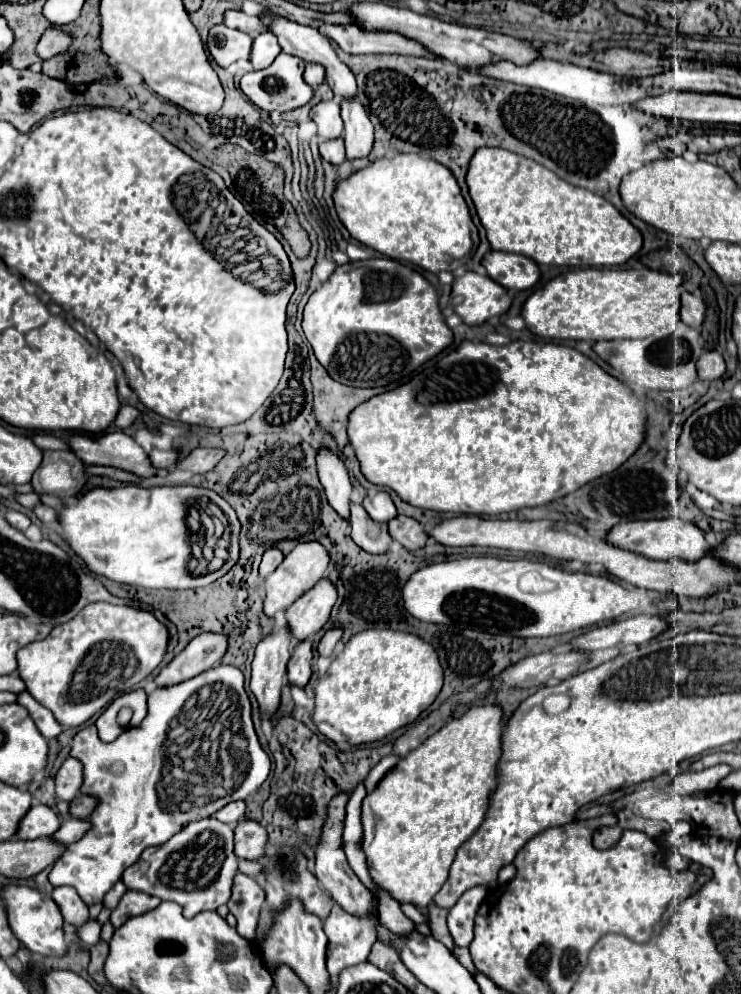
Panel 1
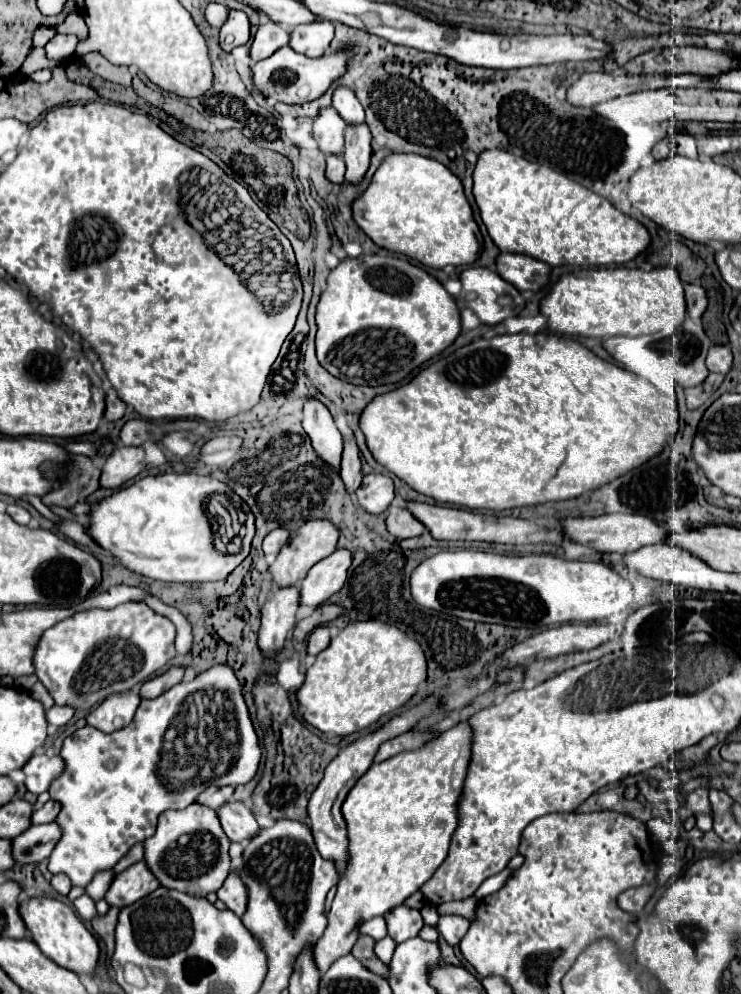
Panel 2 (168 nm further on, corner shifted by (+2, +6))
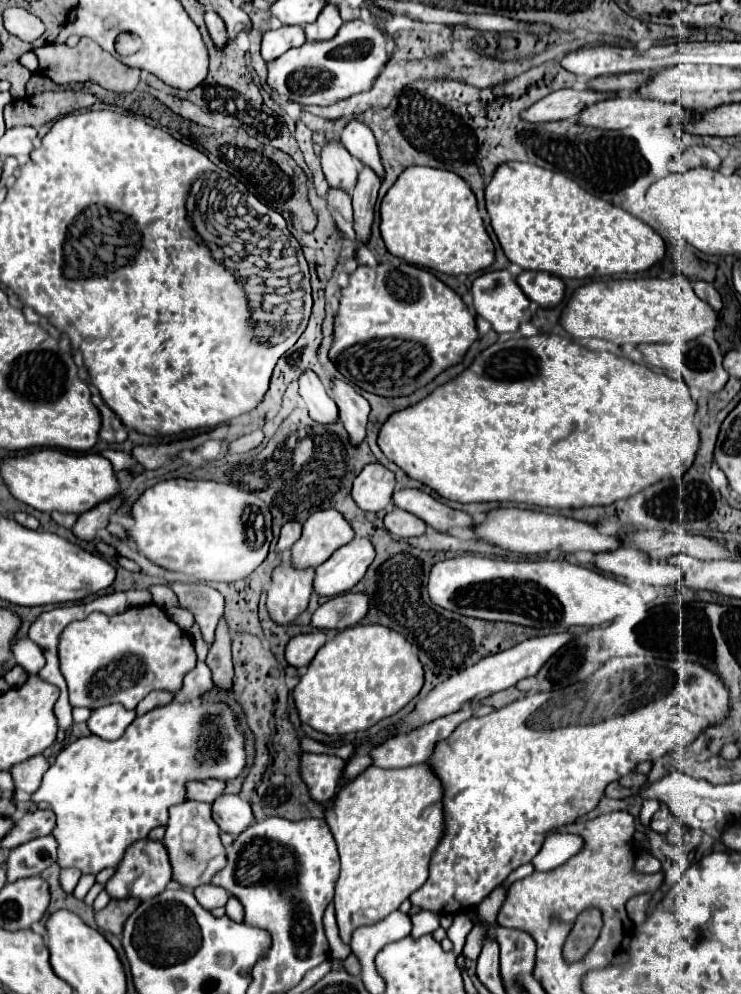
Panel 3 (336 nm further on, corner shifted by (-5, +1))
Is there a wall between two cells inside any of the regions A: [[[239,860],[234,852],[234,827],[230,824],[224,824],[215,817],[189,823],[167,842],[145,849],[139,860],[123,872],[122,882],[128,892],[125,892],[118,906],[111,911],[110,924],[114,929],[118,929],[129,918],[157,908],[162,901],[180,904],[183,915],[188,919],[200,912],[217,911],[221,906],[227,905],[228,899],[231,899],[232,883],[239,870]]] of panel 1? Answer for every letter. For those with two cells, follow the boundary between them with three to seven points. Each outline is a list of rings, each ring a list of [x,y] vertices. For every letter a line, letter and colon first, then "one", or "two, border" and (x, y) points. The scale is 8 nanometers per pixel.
A: two, border (128, 890), (149, 893), (155, 895), (161, 901)

